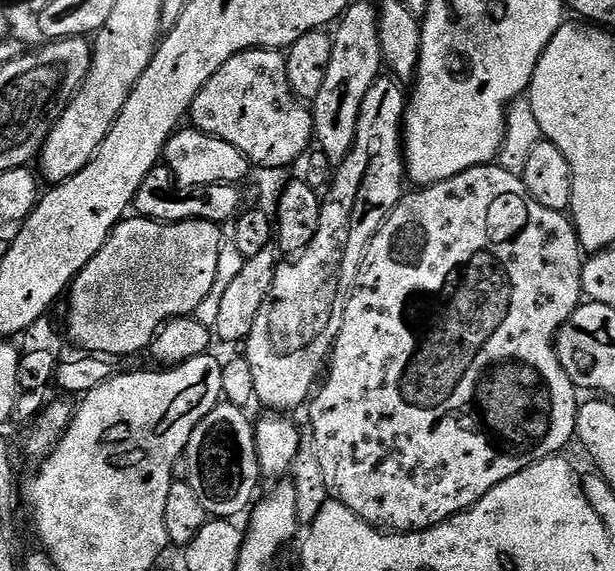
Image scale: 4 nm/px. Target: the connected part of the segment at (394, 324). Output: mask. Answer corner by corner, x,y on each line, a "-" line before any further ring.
495,162
470,168
448,180
442,180
436,184
428,184
418,190
411,191
408,191
403,199
399,201
399,205
392,210
389,218
381,225
375,237
369,242
367,253
363,255
363,261
359,267
359,277
355,283
355,289
351,292
349,302
345,306
345,318
341,322
341,330
335,339
335,347
331,350
329,369
326,371
325,379
322,381
322,384
324,383
323,389
321,389
321,384
309,404
309,409
311,408
311,440
315,443
315,460
319,463
319,472
323,475
324,486
331,491
328,493
345,506
349,506
349,510
353,510
353,514
357,514
365,522
369,522
373,527
381,528
388,532
420,532
426,528
437,526
449,519
450,516
455,516
457,513
473,507
478,500
485,498
485,494
489,494
489,490
493,490
493,486
501,486
501,482
505,482
505,479
513,477
514,474
519,474
521,470
527,469
528,466
535,464
537,461
562,453
564,451
563,448
571,440
573,442
576,437
576,416
581,407
580,401
577,402
578,389
568,374
565,373
554,347
555,337
563,329
563,324
568,316
572,316
577,311
581,301
584,299
583,265
585,263
585,253
579,247
579,236
575,233
574,223
564,213
557,210
545,210
545,206
541,206
541,202
537,202
537,198
533,198
533,194
529,194
529,190
525,190
522,176
514,176
512,172
505,170

